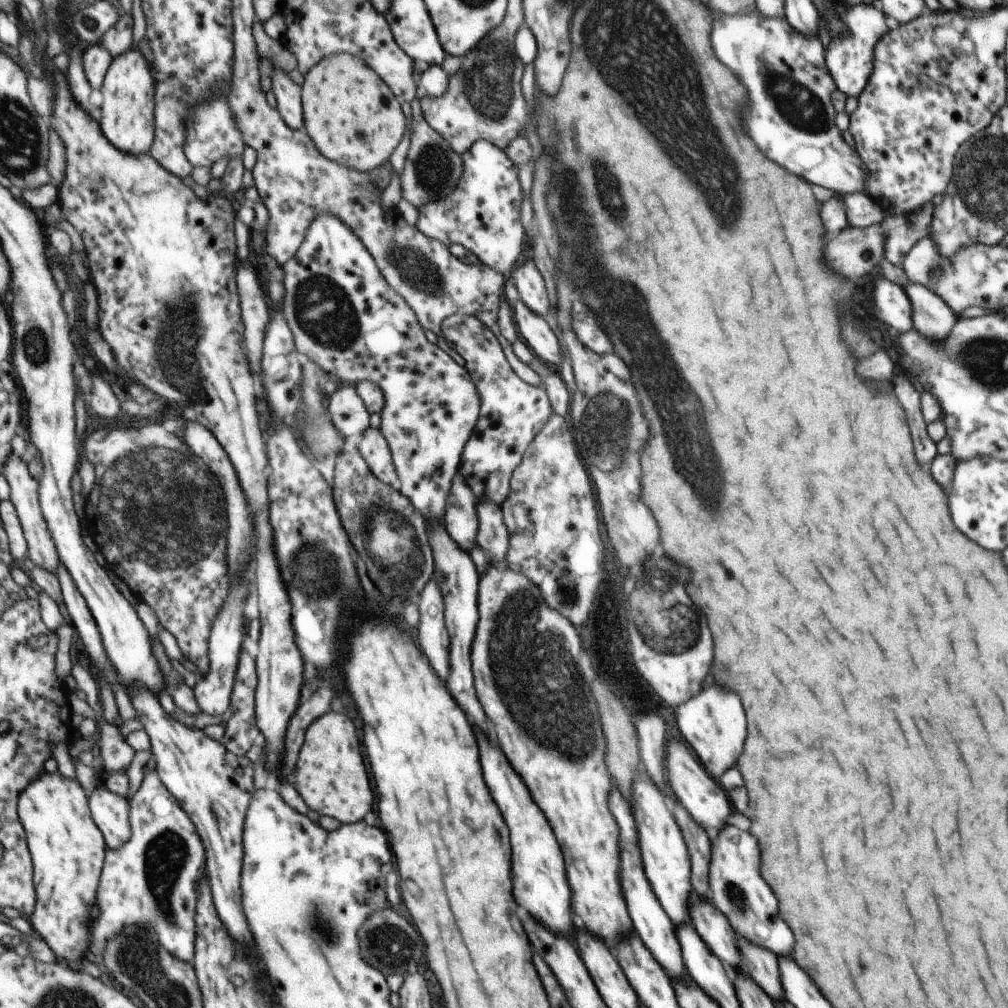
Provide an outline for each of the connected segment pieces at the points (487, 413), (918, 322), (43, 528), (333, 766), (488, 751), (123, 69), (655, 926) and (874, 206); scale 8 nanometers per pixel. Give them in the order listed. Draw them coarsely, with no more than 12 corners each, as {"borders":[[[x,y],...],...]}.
{"borders":[[[482,321],[441,324],[481,400],[458,470],[500,505],[553,414]],[[924,286],[903,290],[913,328],[944,341],[959,316]],[[12,454],[3,474],[27,558],[57,576],[62,563],[40,502],[41,484]],[[355,722],[308,728],[294,776],[312,810],[342,825],[373,804]],[[479,732],[511,824],[519,906],[571,939],[562,854],[507,756]],[[141,48],[107,71],[101,124],[123,152],[150,152],[156,78]],[[616,785],[632,930],[673,980],[686,974],[672,920],[645,878],[637,825]],[[865,192],[834,195],[851,227],[879,225],[885,210]]]}

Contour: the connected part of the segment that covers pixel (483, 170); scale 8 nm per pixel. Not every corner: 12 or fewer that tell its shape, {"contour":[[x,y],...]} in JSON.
{"contour":[[476,141],[415,225],[509,275],[521,254],[517,167]]}

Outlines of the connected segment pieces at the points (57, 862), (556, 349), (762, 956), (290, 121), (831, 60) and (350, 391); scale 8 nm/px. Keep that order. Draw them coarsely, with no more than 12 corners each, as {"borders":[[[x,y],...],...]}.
{"borders":[[[43,772],[19,814],[28,920],[80,970],[108,850],[77,777]],[[519,299],[514,325],[541,361],[559,366],[561,348],[543,317]],[[736,935],[741,970],[770,996],[785,998],[776,956]],[[273,65],[279,112],[295,130],[305,130],[302,86]],[[834,2],[844,24],[826,67],[837,90],[858,97],[875,43],[888,31],[875,5]],[[340,384],[327,409],[351,442],[369,427],[370,414],[354,384]]]}

